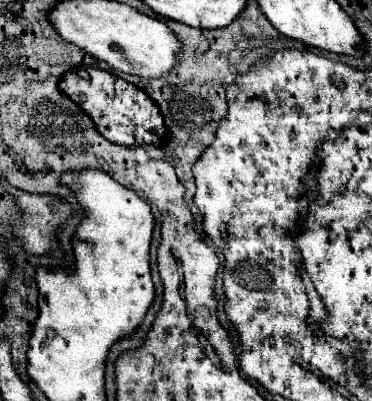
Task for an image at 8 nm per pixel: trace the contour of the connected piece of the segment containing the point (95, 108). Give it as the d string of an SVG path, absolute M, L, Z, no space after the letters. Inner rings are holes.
M96 65L88 67L88 79L80 79L74 71L68 71L64 79L60 79L60 91L68 95L84 113L94 121L96 129L112 143L120 145L160 145L160 139L166 135L164 121L156 103L136 85L116 77L110 71L104 71Z

